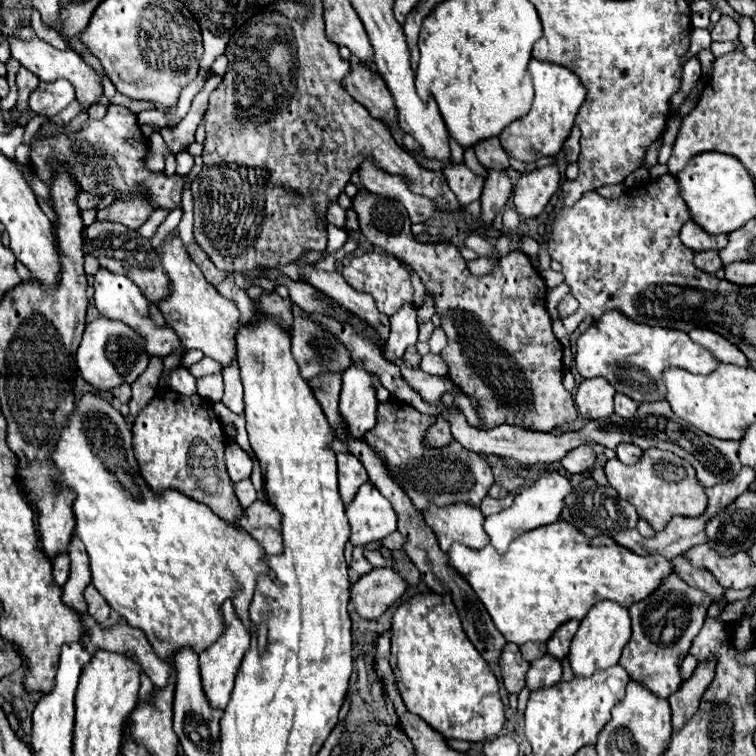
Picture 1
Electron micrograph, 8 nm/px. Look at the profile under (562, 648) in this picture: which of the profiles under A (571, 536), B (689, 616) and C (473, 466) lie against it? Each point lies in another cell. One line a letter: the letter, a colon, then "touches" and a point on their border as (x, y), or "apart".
A: touches (562, 624)
B: apart
C: apart

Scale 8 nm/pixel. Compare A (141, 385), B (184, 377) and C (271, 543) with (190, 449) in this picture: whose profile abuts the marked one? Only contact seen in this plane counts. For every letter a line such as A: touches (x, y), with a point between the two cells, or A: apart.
A: touches (146, 404)
B: touches (182, 392)
C: touches (239, 517)

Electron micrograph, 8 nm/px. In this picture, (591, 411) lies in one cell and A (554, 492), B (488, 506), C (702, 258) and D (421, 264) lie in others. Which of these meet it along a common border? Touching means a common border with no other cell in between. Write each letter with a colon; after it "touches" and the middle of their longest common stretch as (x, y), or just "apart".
A: apart
B: apart
C: apart
D: touches (575, 404)

